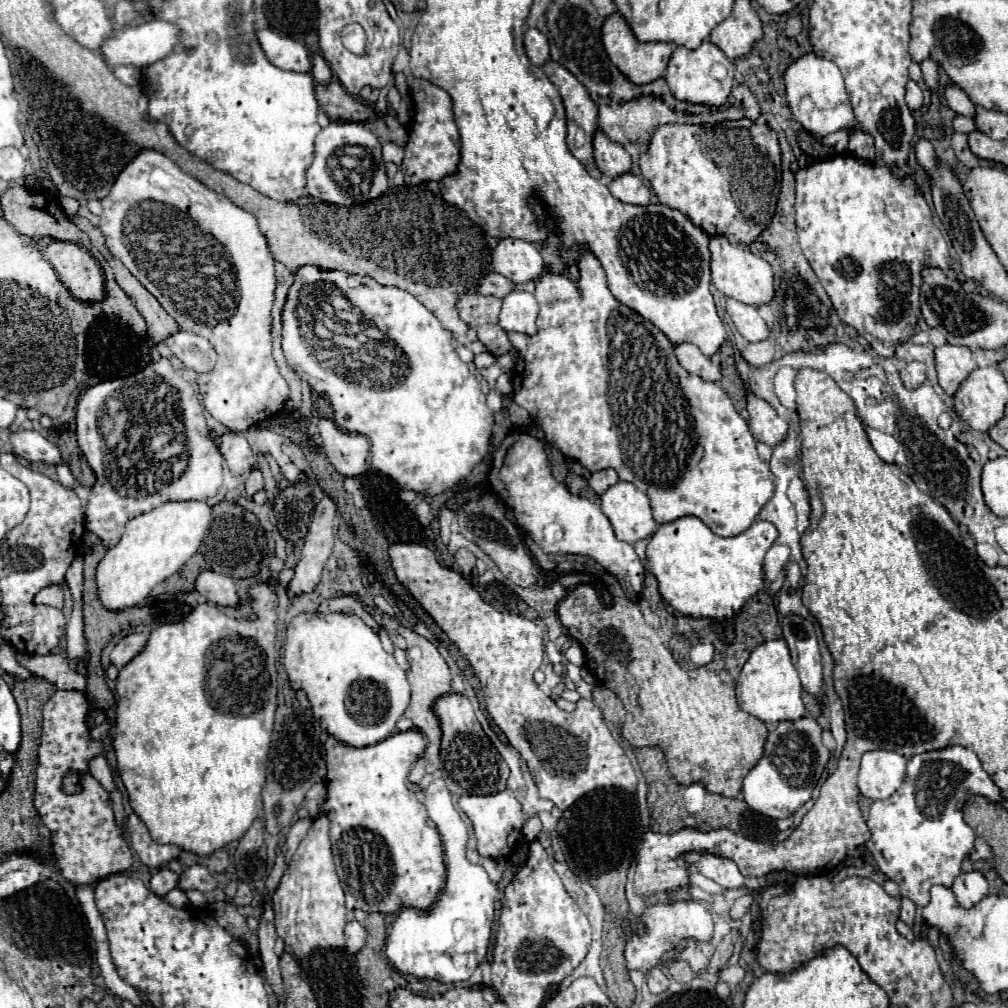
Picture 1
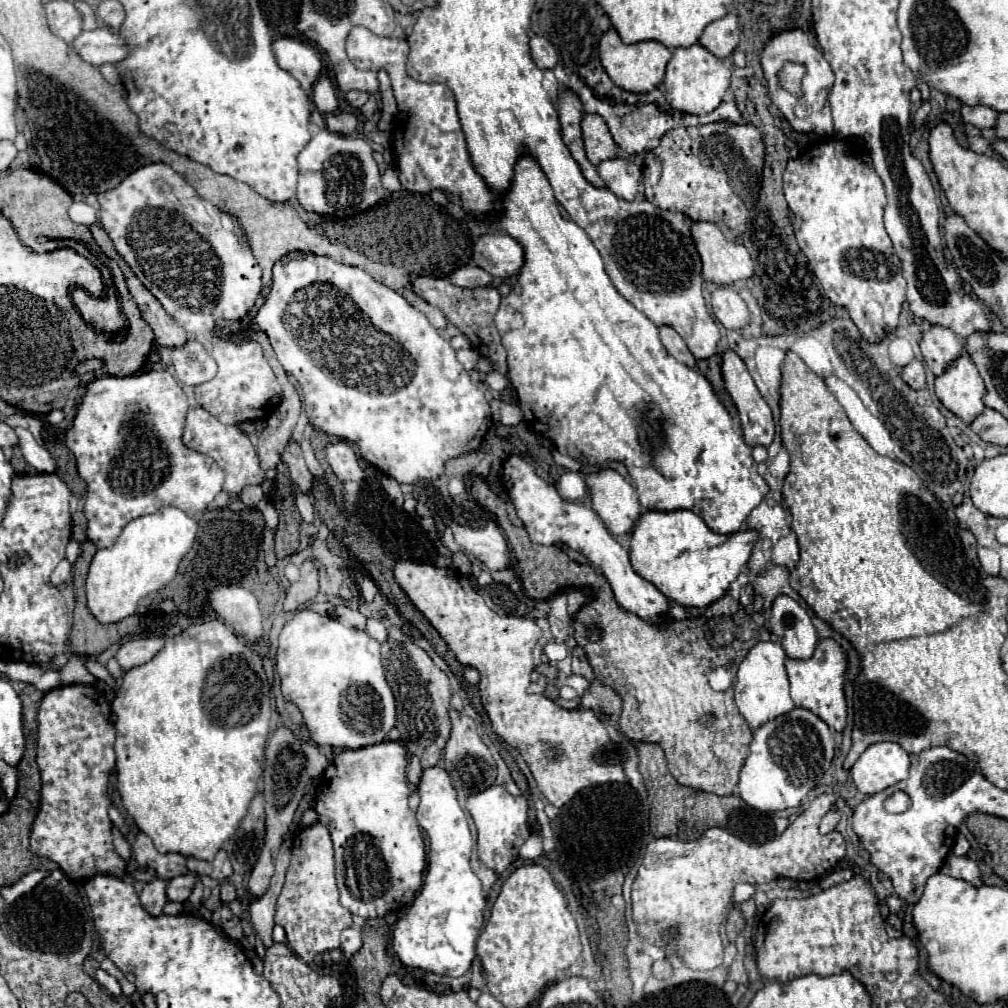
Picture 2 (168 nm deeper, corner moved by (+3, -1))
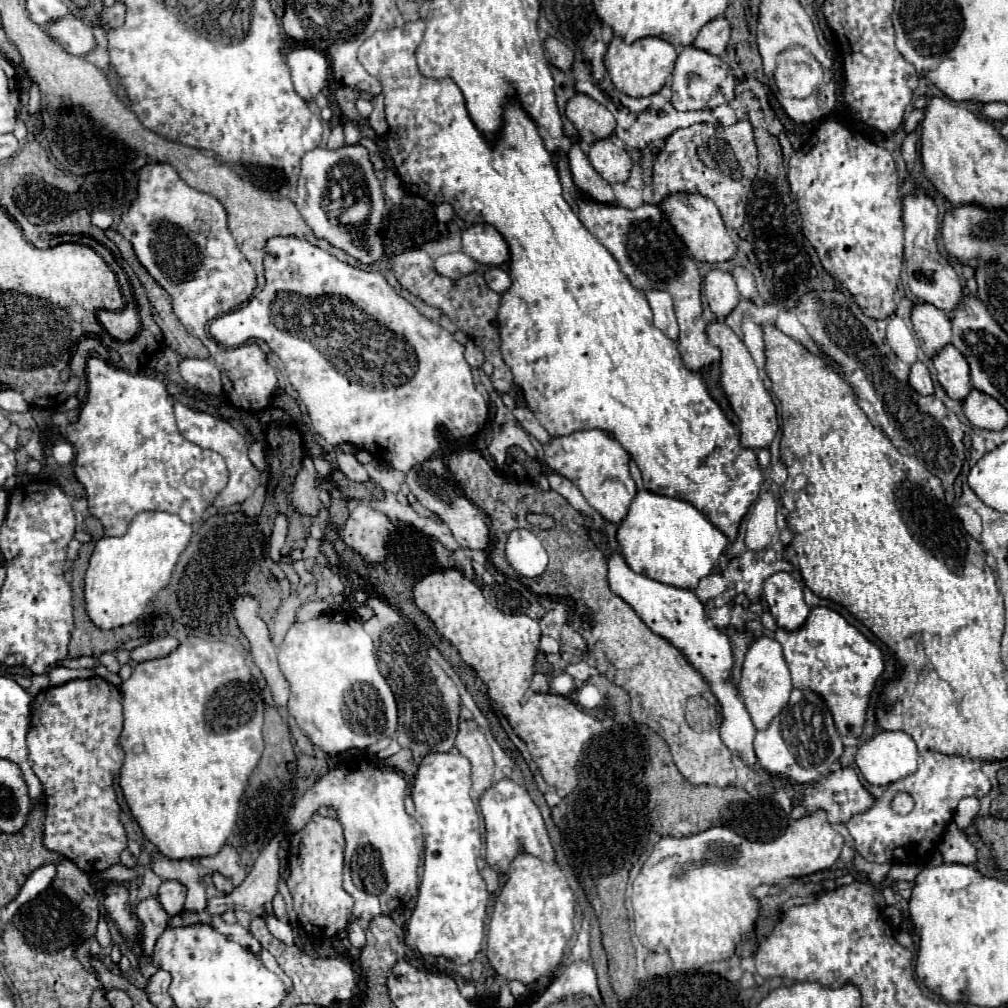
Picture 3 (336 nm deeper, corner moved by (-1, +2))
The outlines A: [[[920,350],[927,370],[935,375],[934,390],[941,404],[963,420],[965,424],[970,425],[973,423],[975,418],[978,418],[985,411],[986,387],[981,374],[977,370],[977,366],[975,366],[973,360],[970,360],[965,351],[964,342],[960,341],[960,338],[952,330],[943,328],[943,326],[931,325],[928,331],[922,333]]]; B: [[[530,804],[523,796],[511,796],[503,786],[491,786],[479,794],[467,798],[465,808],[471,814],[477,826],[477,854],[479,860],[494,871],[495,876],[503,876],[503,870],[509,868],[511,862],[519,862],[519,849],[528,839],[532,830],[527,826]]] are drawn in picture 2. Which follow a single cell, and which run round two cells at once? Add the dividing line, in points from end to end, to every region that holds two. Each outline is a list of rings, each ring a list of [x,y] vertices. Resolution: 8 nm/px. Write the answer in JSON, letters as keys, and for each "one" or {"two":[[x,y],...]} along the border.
{"A":{"two":[[965,353],[960,355],[945,371],[935,377]]},"B":"one"}

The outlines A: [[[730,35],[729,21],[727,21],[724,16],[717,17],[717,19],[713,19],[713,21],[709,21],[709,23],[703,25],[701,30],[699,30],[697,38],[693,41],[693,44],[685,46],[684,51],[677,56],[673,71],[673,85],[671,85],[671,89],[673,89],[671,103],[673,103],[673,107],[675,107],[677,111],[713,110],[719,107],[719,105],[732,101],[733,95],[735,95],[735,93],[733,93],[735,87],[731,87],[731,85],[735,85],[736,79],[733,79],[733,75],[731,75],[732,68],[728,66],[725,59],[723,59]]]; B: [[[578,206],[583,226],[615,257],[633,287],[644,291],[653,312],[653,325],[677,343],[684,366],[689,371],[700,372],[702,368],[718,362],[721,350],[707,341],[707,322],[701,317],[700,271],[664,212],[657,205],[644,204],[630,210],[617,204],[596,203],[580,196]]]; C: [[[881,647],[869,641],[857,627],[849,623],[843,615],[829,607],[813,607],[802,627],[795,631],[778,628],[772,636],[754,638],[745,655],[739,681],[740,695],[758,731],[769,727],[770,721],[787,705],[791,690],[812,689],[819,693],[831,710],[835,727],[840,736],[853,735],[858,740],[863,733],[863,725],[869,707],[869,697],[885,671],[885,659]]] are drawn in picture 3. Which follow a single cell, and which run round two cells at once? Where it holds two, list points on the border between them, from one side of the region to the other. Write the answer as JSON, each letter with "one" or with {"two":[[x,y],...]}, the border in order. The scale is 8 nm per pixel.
{"A":{"two":[[692,45],[707,51],[722,57]]},"B":{"two":[[644,291],[657,288],[665,290],[670,295],[679,330],[677,342]]},"C":{"two":[[773,635],[780,644],[793,687]]}}

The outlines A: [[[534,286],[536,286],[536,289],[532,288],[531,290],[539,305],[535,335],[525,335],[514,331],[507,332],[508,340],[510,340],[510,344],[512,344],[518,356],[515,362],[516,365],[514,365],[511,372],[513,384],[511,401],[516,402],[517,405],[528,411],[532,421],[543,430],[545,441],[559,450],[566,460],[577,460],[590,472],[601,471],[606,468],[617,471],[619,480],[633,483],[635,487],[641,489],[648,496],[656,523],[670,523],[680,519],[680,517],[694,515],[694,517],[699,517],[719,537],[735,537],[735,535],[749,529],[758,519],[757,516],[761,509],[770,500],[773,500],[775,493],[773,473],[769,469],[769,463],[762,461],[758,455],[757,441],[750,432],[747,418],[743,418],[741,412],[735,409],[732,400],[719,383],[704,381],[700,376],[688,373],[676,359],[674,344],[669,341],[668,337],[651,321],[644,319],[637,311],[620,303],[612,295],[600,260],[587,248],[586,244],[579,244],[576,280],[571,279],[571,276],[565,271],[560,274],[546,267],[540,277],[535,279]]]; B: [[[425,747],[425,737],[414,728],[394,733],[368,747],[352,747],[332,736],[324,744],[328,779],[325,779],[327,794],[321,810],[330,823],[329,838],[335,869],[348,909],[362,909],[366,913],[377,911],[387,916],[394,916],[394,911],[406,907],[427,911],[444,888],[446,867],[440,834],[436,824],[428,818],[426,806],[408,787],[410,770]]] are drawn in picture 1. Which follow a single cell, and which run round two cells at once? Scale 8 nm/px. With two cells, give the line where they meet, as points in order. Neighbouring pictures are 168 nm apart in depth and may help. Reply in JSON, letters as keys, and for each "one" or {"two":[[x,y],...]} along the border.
{"A":"one","B":"one"}

